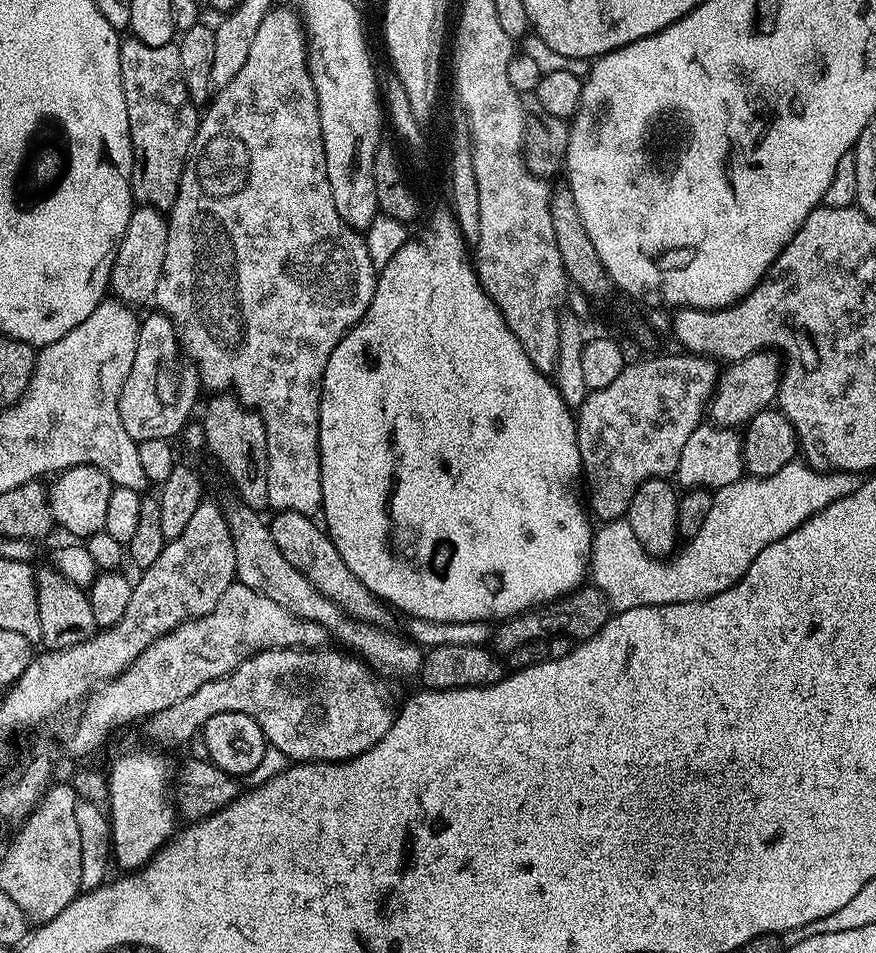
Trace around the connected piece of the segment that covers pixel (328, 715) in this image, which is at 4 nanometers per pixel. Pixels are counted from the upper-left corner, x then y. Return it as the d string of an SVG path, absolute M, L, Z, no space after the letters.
M328 646L318 648L266 648L262 652L256 652L250 658L242 661L237 668L230 670L224 676L214 678L210 682L202 682L202 686L198 686L198 690L194 690L194 694L186 694L186 698L182 698L177 704L172 704L166 710L156 712L153 716L147 717L148 736L156 744L184 744L192 735L199 733L203 729L204 723L214 714L226 714L227 712L241 712L250 718L254 718L254 722L258 722L258 726L262 730L265 741L271 747L282 750L282 754L288 756L292 762L339 762L341 760L353 760L355 756L361 756L366 750L370 750L370 746L374 746L386 734L386 730L390 730L394 719L394 708L388 705L388 700L384 697L384 692L380 689L380 684L376 681L377 673L373 671L364 660L357 658L355 655L349 654L347 651L331 652Z

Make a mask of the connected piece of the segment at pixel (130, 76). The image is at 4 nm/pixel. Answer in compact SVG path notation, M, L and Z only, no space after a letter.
M124 38L120 42L118 62L122 78L122 94L126 94L126 114L132 143L133 201L137 205L171 210L178 198L180 175L188 161L188 152L192 149L196 128L200 125L198 105L188 97L186 82L182 78L182 58L179 47L175 43L166 46L146 46L146 42Z

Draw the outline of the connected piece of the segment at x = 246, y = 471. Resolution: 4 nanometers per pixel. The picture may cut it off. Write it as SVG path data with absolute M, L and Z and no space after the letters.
M216 394L211 397L208 409L204 412L204 442L207 451L216 455L216 460L228 471L232 484L240 499L253 505L263 505L268 499L266 490L266 426L260 413L240 403L235 394Z

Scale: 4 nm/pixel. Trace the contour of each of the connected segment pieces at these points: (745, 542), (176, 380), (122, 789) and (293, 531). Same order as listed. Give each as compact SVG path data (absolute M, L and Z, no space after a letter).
M789 466L783 468L780 474L769 476L748 476L735 480L730 486L715 489L712 498L712 509L706 514L706 524L698 534L694 534L687 541L685 548L679 549L678 555L683 560L696 560L696 576L688 576L688 582L704 574L698 568L712 568L712 576L720 576L722 590L733 588L750 568L750 562L770 546L770 542L778 542L778 538L786 538L786 534L796 531L802 522L806 522L814 514L818 514L826 506L838 502L843 496L854 494L858 476L855 472L819 472L816 468L807 466Z
M152 310L148 317L145 315L140 321L134 366L130 366L130 374L122 386L118 402L118 414L122 418L122 426L126 426L126 434L138 442L146 438L172 440L179 437L184 425L189 423L191 416L188 415L200 392L200 375L195 364L182 359L175 326L163 312Z
M134 752L130 756L120 756L106 772L108 799L106 815L111 825L111 855L120 870L139 870L158 849L167 844L177 831L178 813L170 799L170 772L168 760L164 756L151 756L148 752Z
M276 512L270 520L272 537L278 550L307 580L313 584L326 598L330 598L341 610L356 620L365 620L367 624L387 625L390 608L380 597L372 595L372 591L357 578L342 562L342 554L334 546L327 531L319 523L316 524L311 515L303 512Z

